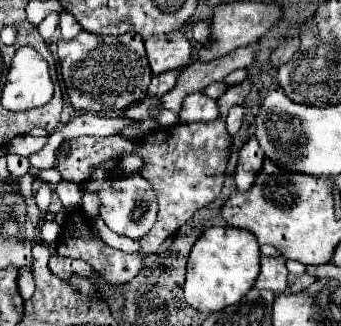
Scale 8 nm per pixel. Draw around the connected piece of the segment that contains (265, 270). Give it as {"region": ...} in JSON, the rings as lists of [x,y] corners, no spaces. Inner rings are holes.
{"region":[[[261,256],[261,272],[255,280],[255,286],[259,290],[271,290],[275,294],[281,294],[287,290],[287,268],[285,258],[271,258]]]}

